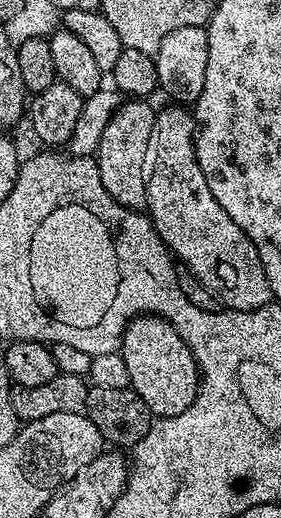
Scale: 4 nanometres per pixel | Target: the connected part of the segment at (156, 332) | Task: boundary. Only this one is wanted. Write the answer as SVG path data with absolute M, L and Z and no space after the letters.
M137 316L121 335L120 354L127 362L129 387L143 398L154 417L178 416L195 402L199 373L197 363L183 338L162 316Z

